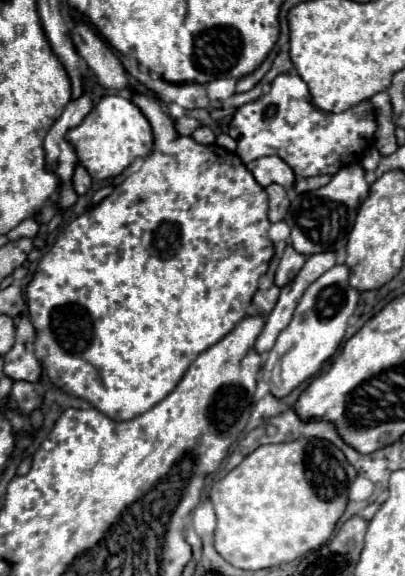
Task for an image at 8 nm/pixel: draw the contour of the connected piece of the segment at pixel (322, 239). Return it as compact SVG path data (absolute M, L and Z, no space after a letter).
M360 163L348 165L340 169L328 185L302 195L288 191L288 197L290 197L290 211L284 217L284 221L292 229L292 235L290 235L292 247L306 257L320 251L342 251L344 245L348 243L352 221L356 221L356 209L360 207L360 201L368 197L364 167Z

